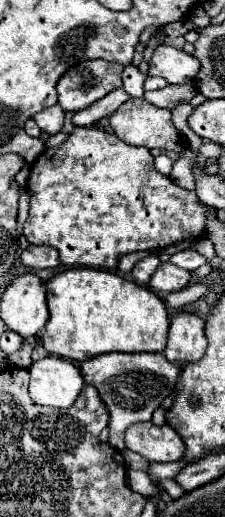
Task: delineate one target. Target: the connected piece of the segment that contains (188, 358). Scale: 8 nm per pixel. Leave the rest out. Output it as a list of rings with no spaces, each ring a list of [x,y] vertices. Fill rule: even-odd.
[[[176,314],[170,322],[168,344],[164,356],[174,364],[192,364],[202,360],[208,340],[204,336],[204,320],[194,314]]]

